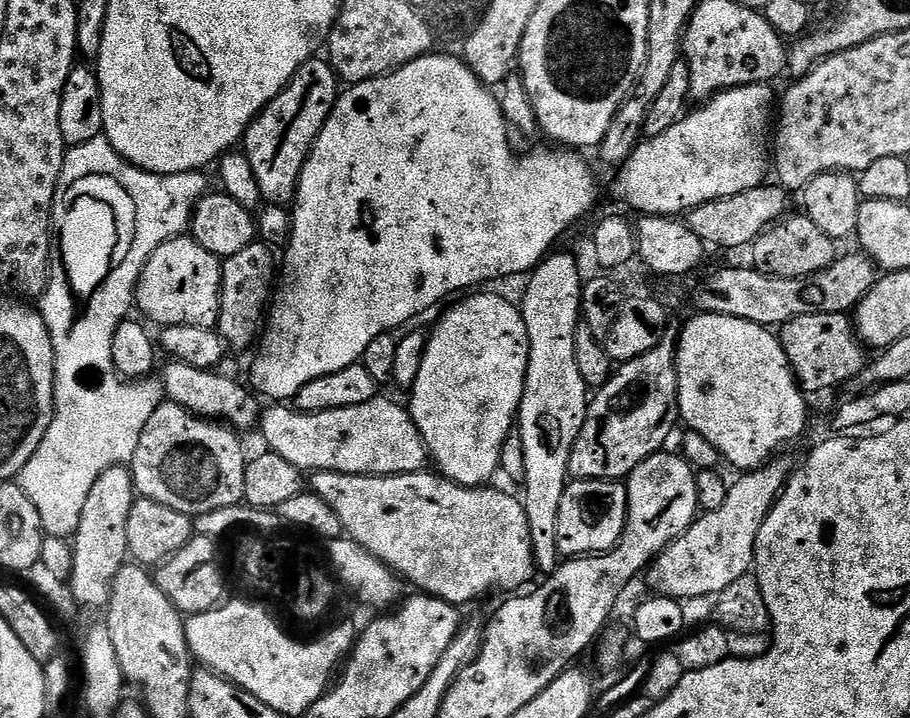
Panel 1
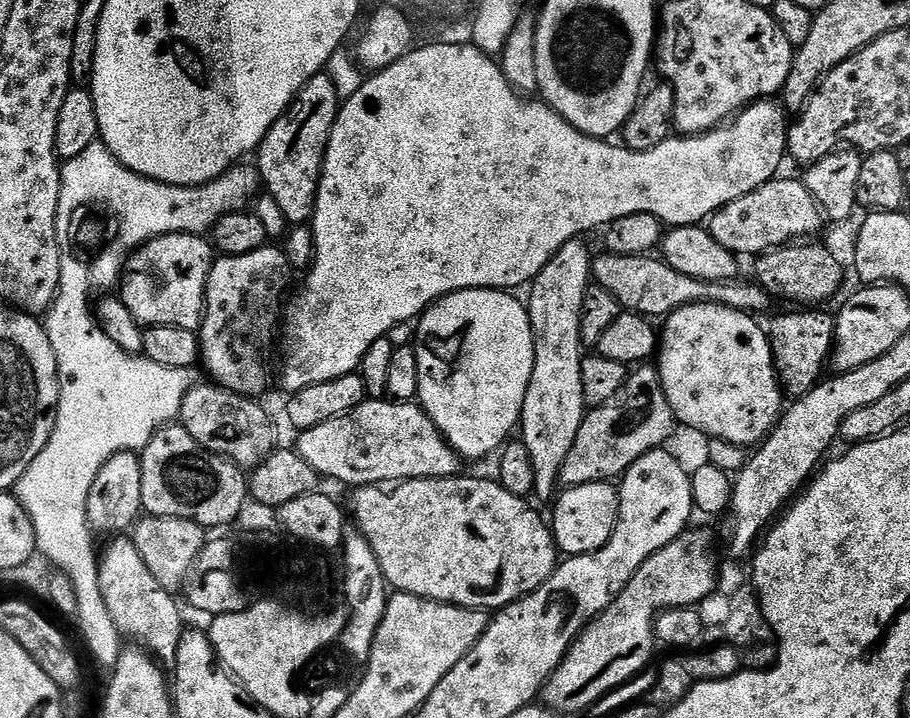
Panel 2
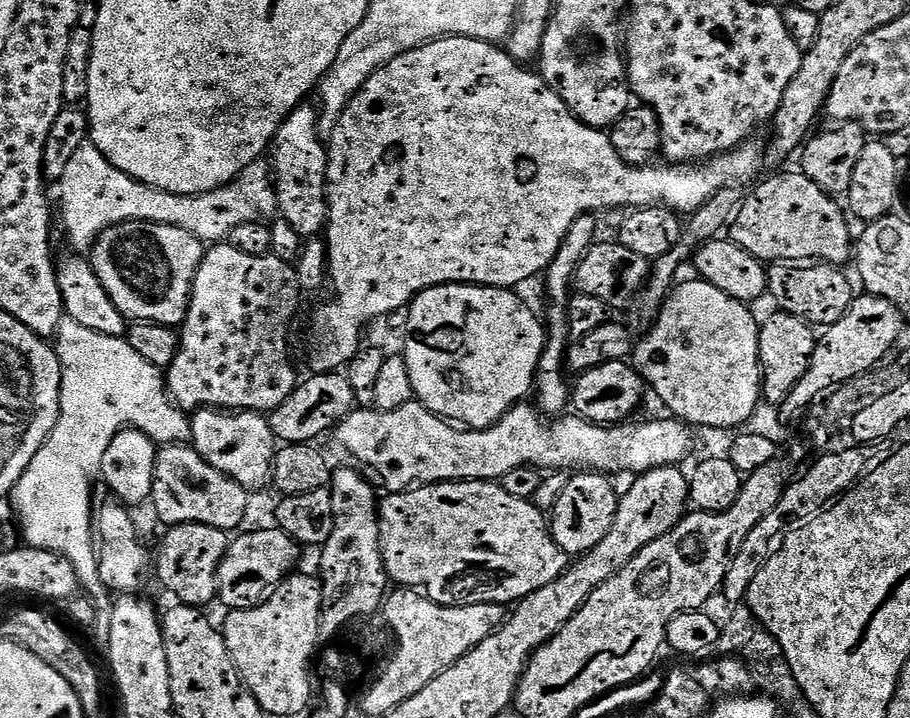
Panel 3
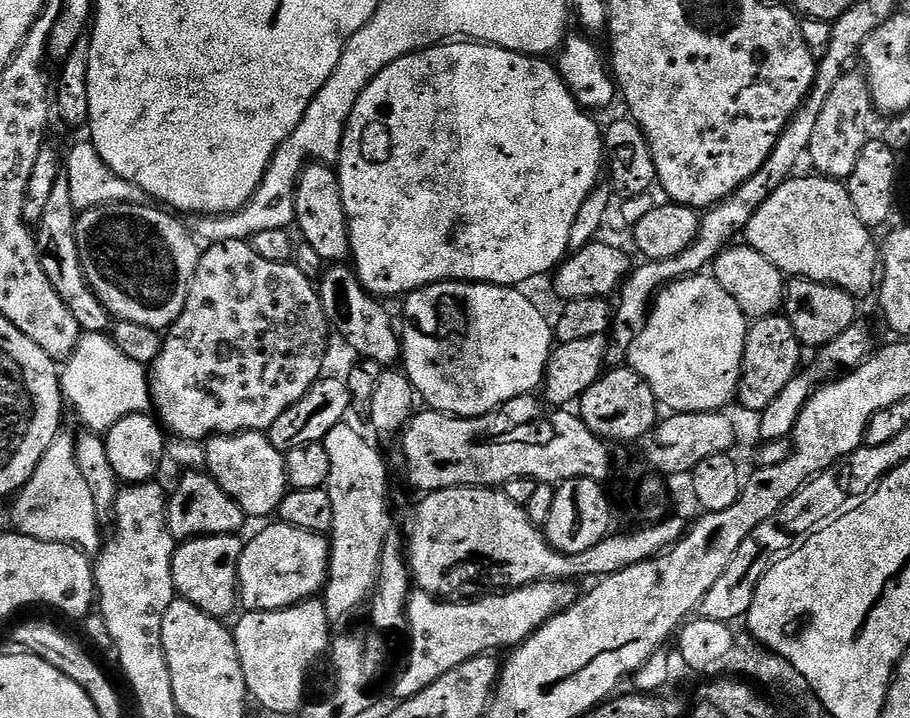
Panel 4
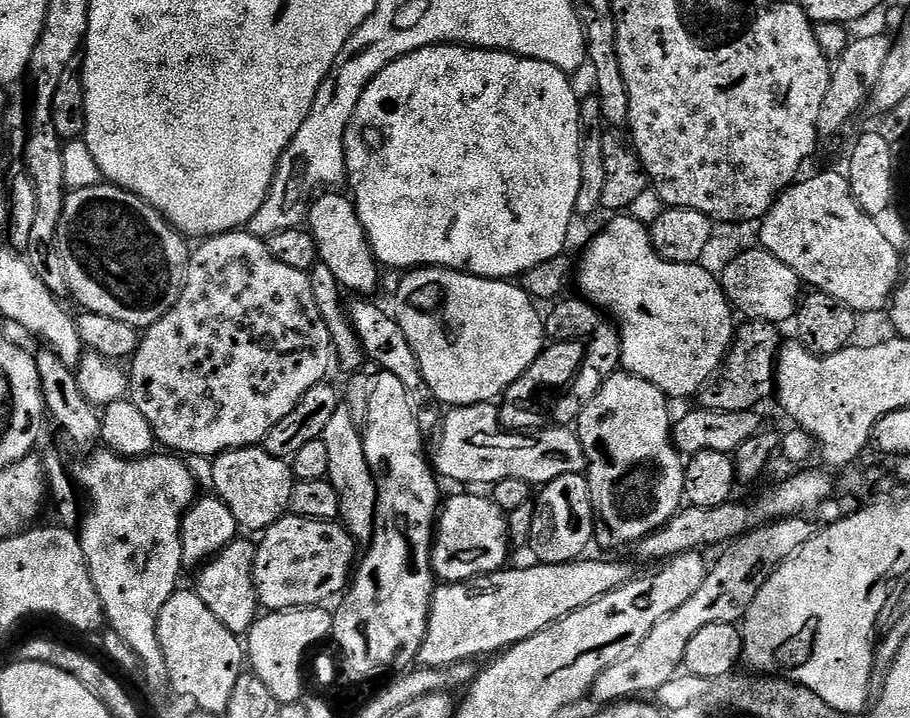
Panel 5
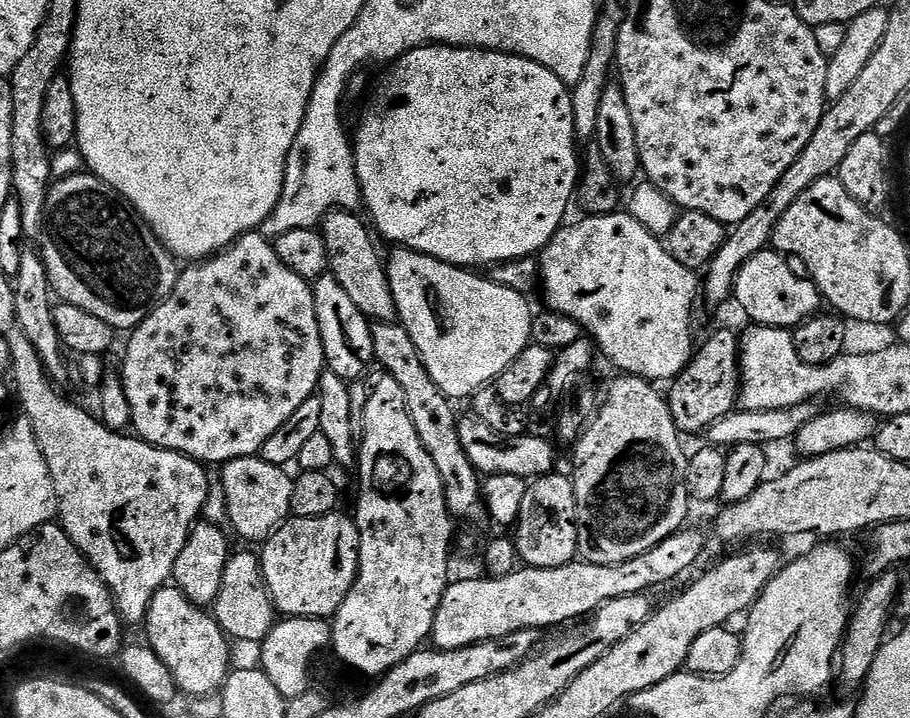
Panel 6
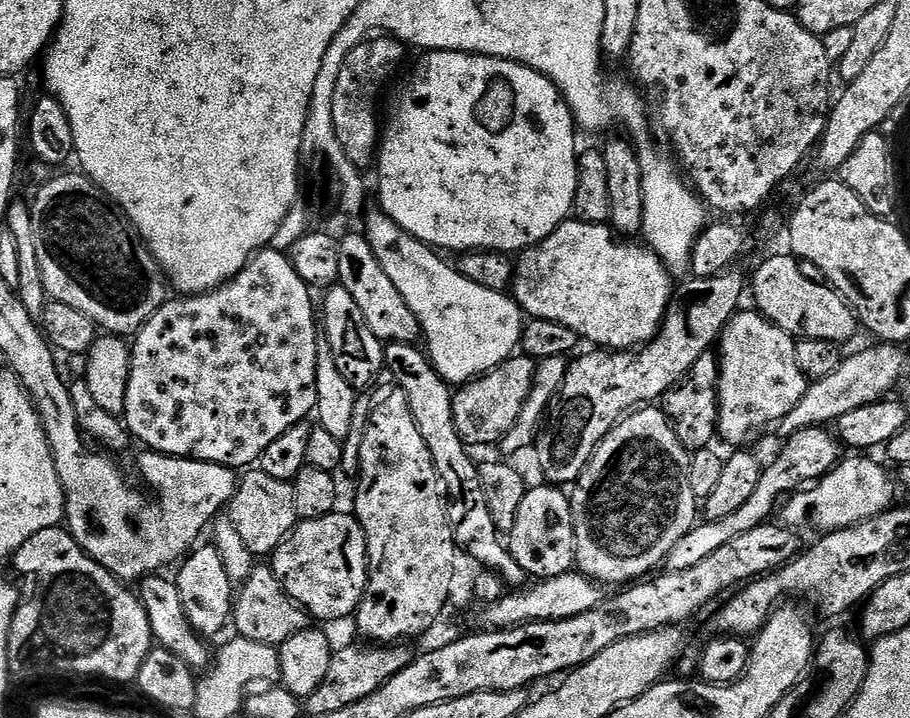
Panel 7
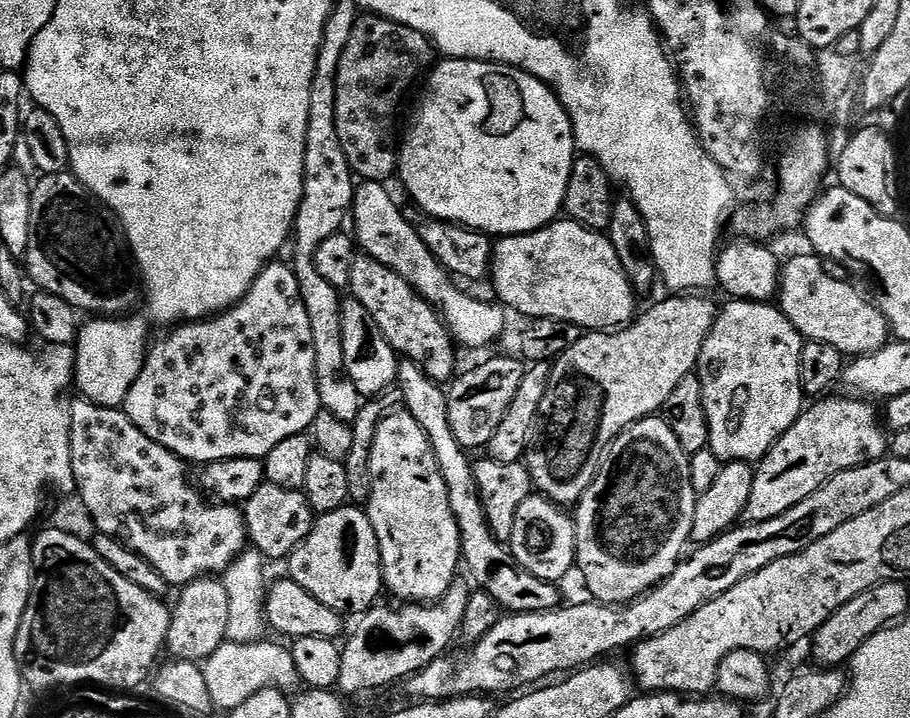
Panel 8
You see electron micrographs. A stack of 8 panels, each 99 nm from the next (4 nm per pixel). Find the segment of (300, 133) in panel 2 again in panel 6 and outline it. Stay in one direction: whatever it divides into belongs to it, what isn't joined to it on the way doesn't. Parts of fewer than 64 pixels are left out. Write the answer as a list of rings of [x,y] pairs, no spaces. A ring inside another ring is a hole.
[[[329,212],[322,225],[326,250],[328,251],[328,267],[330,275],[338,278],[350,294],[354,306],[362,310],[362,314],[372,322],[392,322],[397,319],[394,294],[390,290],[388,270],[385,261],[376,253],[376,244],[372,241],[373,233],[369,225],[360,221],[355,212]]]

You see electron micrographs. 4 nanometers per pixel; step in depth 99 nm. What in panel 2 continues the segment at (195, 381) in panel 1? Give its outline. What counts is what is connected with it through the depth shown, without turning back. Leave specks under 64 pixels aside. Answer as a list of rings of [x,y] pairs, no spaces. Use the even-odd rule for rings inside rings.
[[[205,382],[193,383],[182,402],[179,423],[198,442],[215,456],[232,460],[241,470],[256,468],[278,447],[276,432],[266,409],[253,397],[240,396],[221,388],[219,384]]]

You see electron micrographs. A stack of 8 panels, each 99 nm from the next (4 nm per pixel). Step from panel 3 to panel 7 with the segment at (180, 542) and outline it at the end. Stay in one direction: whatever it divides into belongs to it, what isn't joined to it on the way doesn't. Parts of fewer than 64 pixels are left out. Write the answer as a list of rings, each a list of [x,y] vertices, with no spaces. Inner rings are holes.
[[[256,566],[235,593],[231,623],[234,628],[236,624],[236,632],[241,637],[279,646],[294,638],[294,634],[305,632],[310,626],[310,617],[301,604],[292,600],[290,594],[286,594],[279,578],[272,573],[271,567]]]

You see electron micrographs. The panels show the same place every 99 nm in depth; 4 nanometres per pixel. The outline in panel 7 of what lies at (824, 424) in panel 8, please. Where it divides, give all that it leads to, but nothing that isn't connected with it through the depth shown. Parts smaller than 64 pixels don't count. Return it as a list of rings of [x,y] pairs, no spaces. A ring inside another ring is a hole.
[[[824,426],[814,428],[803,428],[802,431],[794,433],[783,441],[784,449],[776,456],[776,461],[772,465],[765,467],[760,473],[758,490],[742,502],[742,507],[734,510],[727,518],[721,520],[705,519],[691,528],[678,542],[674,542],[674,550],[670,550],[666,561],[666,568],[669,572],[678,570],[690,570],[690,566],[698,566],[698,562],[703,562],[705,558],[710,558],[714,550],[722,550],[726,542],[734,542],[738,534],[746,534],[746,530],[754,530],[760,524],[769,519],[768,516],[777,511],[778,501],[785,494],[791,494],[824,476],[831,468],[835,468],[842,459],[841,441],[835,435],[828,433],[829,429]]]

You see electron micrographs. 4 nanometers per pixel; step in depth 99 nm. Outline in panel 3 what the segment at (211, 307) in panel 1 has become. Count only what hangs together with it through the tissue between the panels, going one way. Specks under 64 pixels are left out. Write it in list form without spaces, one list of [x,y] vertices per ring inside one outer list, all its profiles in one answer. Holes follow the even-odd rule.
[[[127,220],[125,224],[107,228],[96,239],[96,244],[90,250],[90,259],[92,269],[98,274],[98,282],[102,282],[102,286],[106,286],[106,294],[110,294],[110,302],[114,302],[114,306],[118,306],[118,310],[122,310],[129,321],[179,326],[188,314],[188,303],[192,301],[192,283],[205,251],[205,245],[185,228],[145,220]]]

